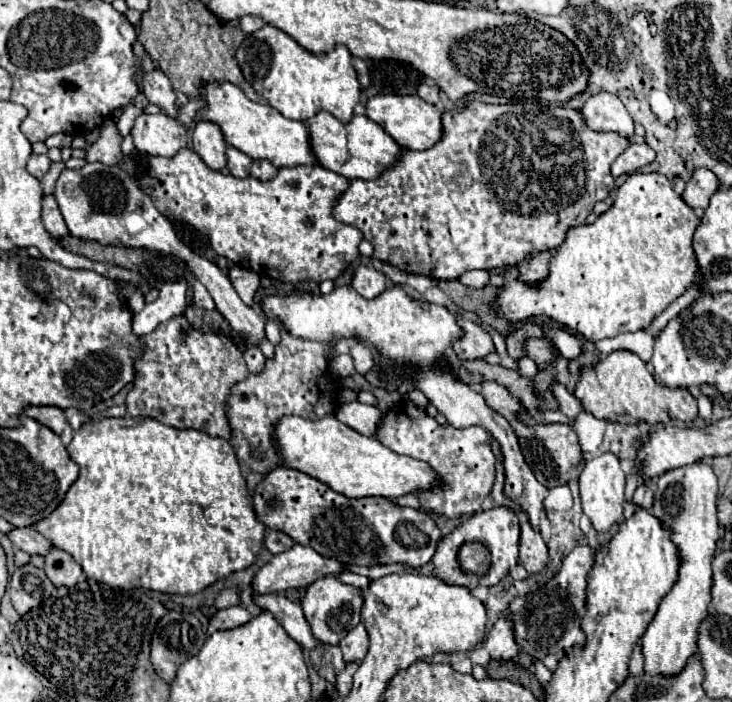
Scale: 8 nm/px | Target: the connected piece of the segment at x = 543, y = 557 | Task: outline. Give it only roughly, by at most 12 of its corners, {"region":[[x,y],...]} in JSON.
{"region":[[521,517],[521,565],[539,573],[549,561],[547,545]]}

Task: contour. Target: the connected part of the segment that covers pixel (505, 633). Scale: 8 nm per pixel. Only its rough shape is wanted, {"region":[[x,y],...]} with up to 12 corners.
{"region":[[497,619],[483,643],[491,659],[519,653],[509,619]]}

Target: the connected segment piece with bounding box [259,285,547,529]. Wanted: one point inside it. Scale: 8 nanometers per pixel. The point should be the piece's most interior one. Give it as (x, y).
(407, 330)

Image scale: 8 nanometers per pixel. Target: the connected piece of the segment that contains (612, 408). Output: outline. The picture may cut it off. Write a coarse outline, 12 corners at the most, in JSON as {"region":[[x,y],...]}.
{"region":[[613,351],[581,367],[573,393],[617,423],[689,423],[695,397]]}

